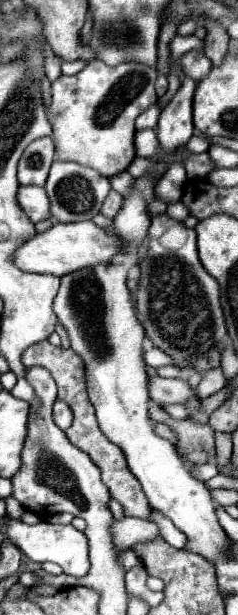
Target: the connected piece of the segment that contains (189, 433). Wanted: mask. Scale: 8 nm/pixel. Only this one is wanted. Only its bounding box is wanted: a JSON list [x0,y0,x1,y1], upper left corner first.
[150,405,216,465]

